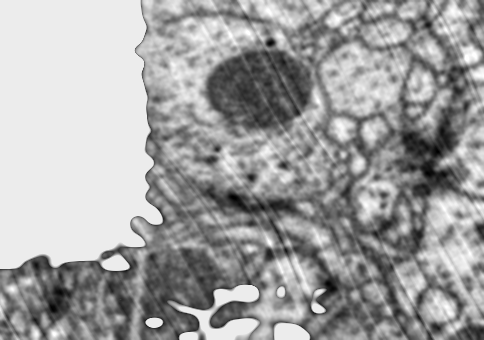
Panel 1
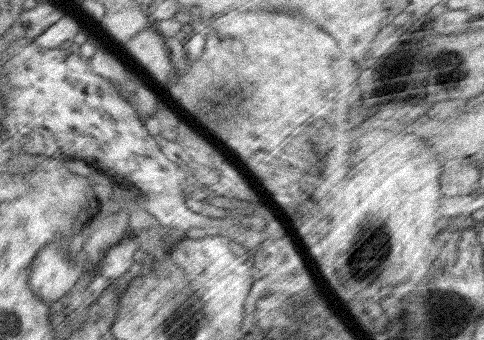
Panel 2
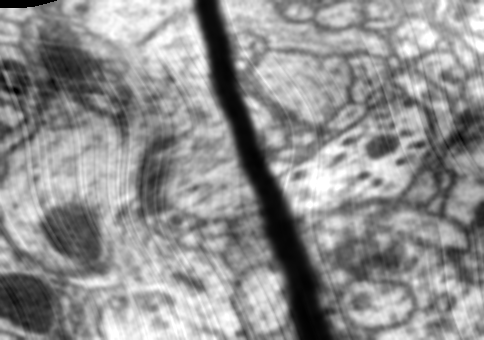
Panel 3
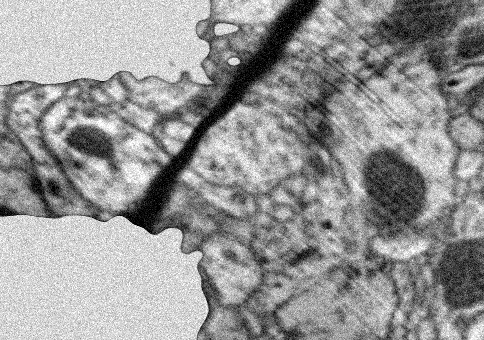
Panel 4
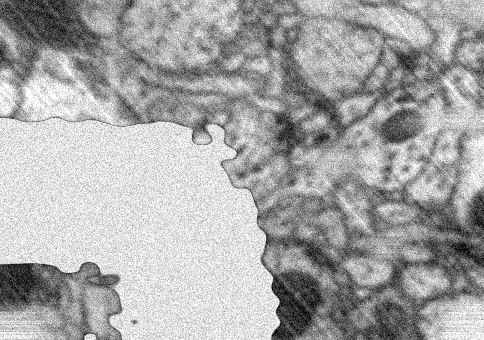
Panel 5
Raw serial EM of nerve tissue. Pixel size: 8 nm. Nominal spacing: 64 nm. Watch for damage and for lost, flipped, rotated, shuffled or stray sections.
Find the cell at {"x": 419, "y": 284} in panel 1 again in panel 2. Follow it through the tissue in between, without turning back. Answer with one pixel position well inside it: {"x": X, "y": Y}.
{"x": 103, "y": 235}

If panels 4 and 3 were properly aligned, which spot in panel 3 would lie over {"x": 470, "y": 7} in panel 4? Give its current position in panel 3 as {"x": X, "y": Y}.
{"x": 9, "y": 45}

